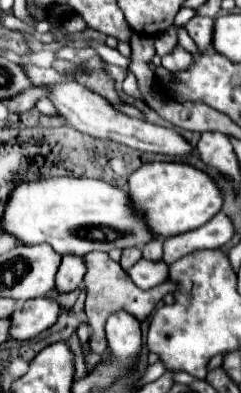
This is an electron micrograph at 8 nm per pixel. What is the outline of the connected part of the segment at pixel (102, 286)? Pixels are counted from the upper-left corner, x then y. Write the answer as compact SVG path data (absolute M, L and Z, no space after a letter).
M92 251L92 253L86 253L84 255L84 261L86 261L86 275L82 279L82 285L86 287L86 317L88 317L88 325L92 329L90 333L90 349L98 355L102 355L102 337L106 337L104 333L104 325L106 325L106 319L112 315L112 313L118 313L118 311L126 311L130 315L134 315L138 321L144 321L156 307L156 303L166 295L166 289L170 289L168 293L172 293L174 289L174 283L172 281L166 281L154 289L148 289L148 291L142 291L140 287L134 285L134 281L128 277L128 273L120 267L120 263L116 263L114 259L110 259L108 253L102 253L102 251Z

